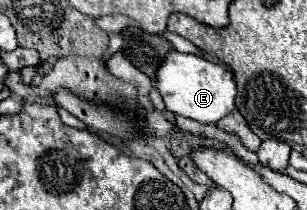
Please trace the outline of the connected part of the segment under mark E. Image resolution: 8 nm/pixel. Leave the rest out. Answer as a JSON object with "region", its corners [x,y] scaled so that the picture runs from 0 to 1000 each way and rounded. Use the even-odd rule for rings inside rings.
{"region":[[[554,243],[528,281],[528,310],[515,319],[502,414],[515,424],[547,529],[560,529],[567,548],[632,567],[664,595],[717,576],[730,548],[743,548],[762,519],[769,395],[762,395],[756,348],[717,300],[691,300],[638,262]]]}

